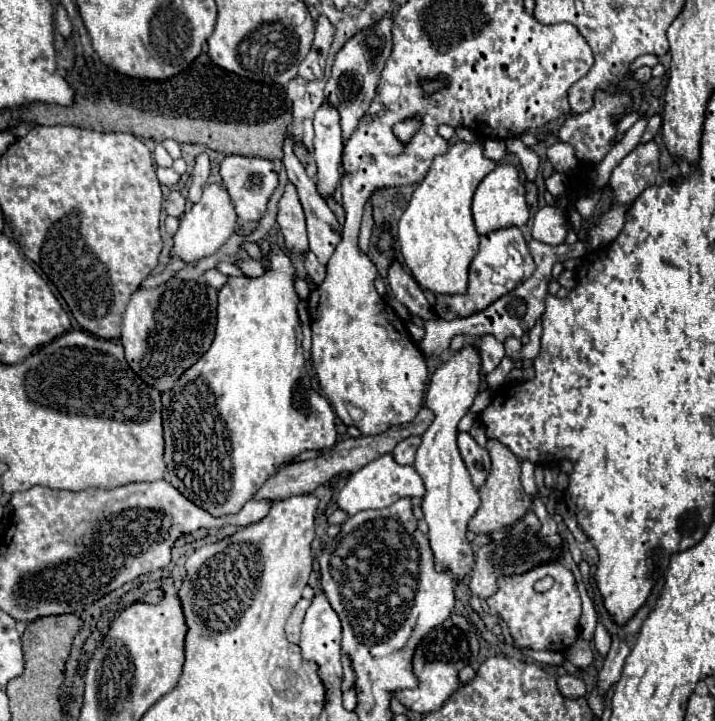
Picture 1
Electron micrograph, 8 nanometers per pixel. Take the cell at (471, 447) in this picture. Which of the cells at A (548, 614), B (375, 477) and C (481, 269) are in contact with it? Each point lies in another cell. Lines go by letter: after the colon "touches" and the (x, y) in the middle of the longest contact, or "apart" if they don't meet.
A: apart
B: apart
C: apart

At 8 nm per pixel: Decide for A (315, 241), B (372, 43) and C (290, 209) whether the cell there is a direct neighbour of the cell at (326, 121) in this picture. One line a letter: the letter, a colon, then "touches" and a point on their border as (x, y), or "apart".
A: touches (318, 191)
B: touches (339, 118)
C: apart

